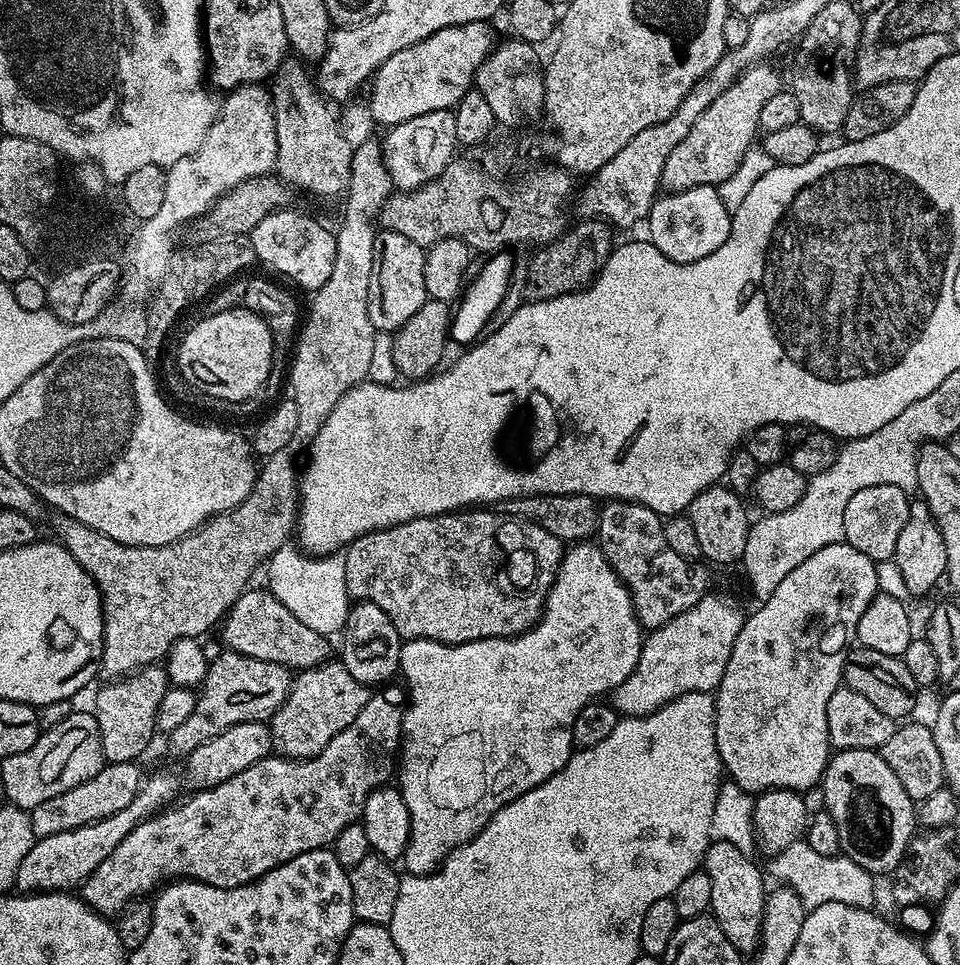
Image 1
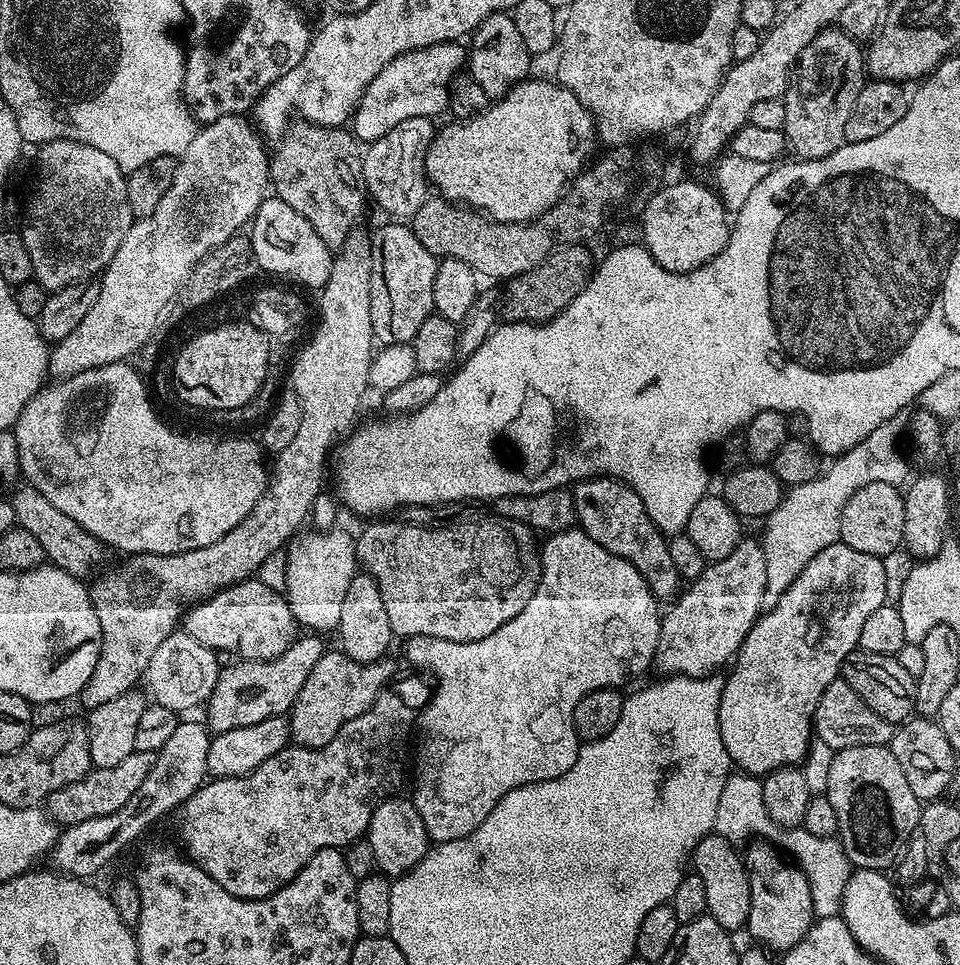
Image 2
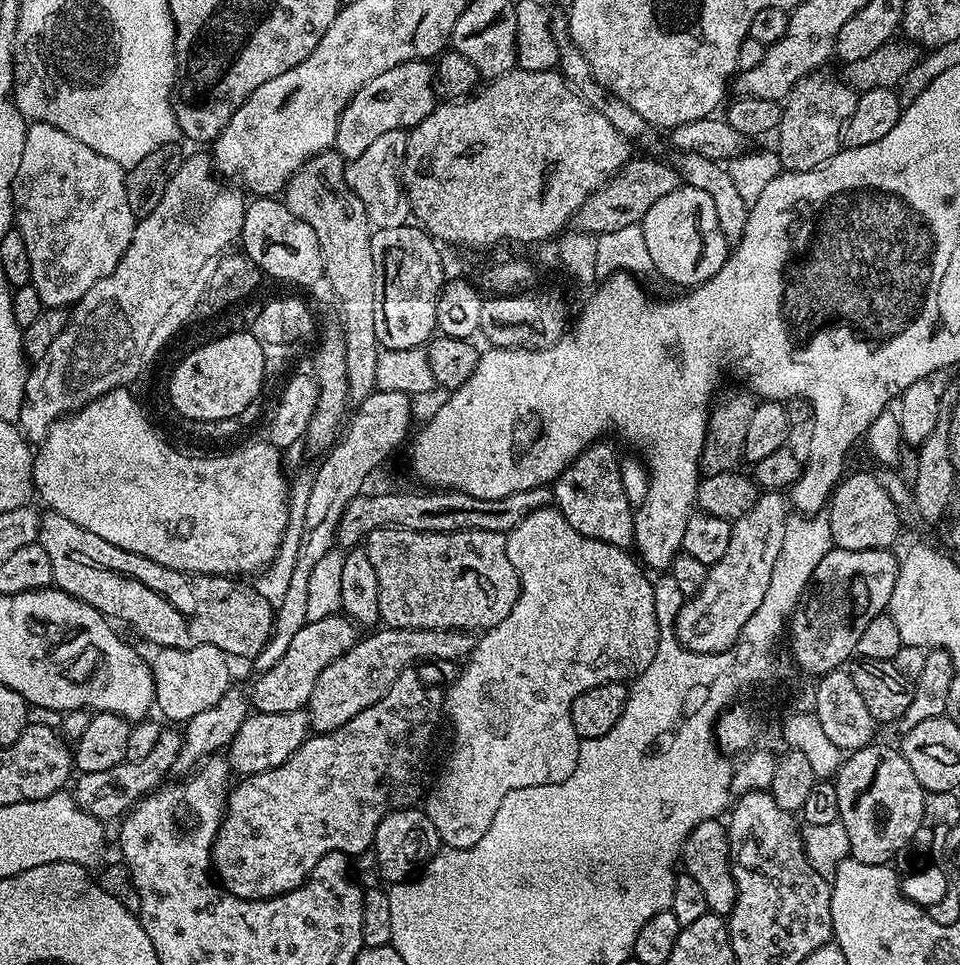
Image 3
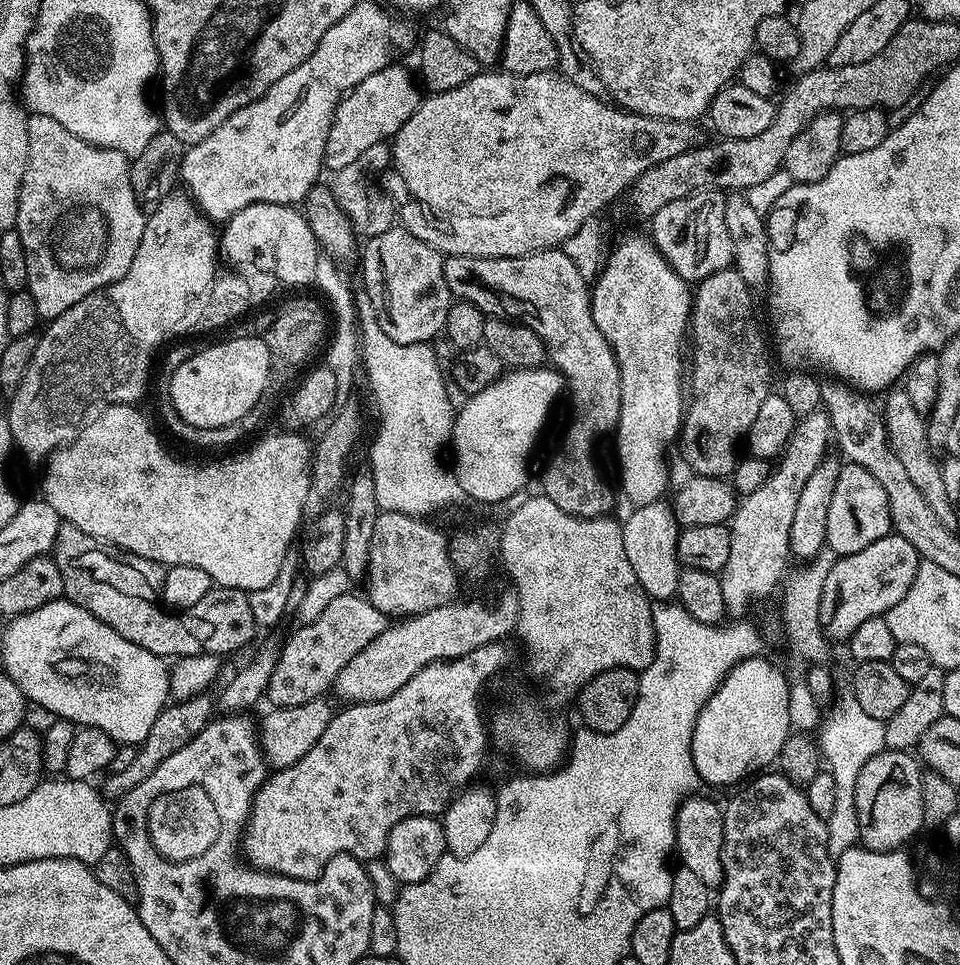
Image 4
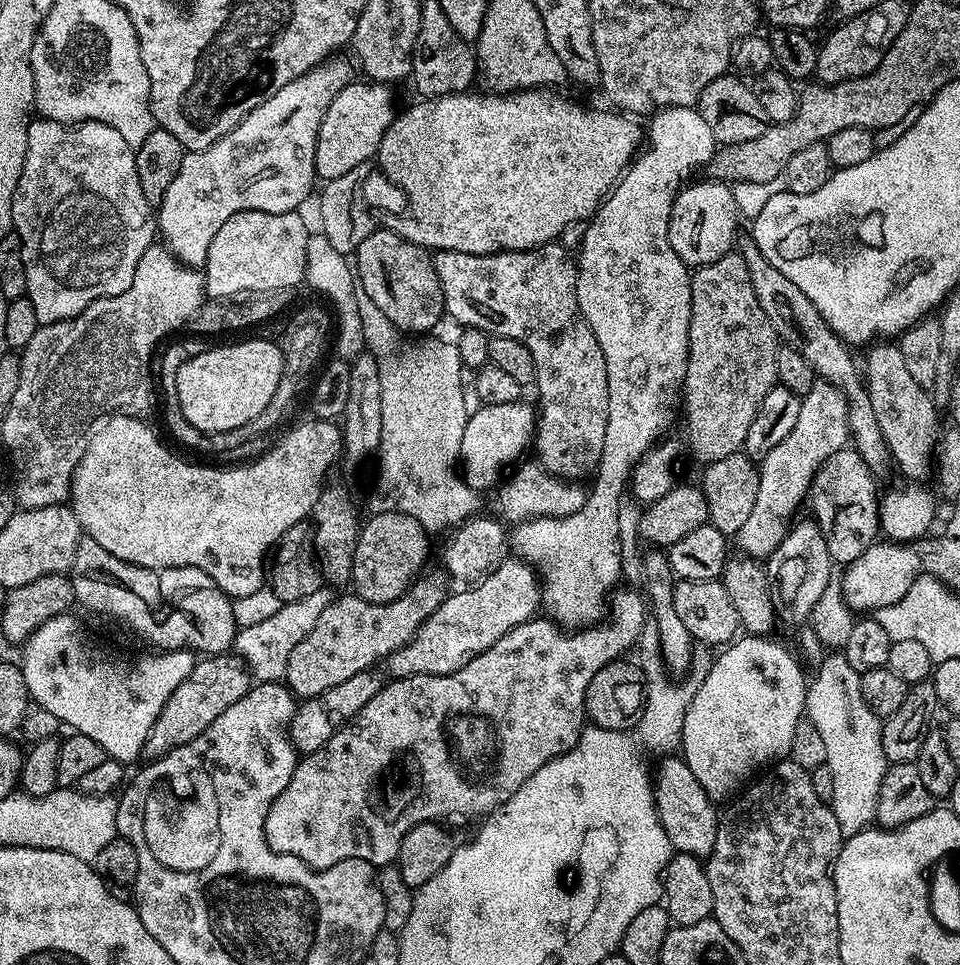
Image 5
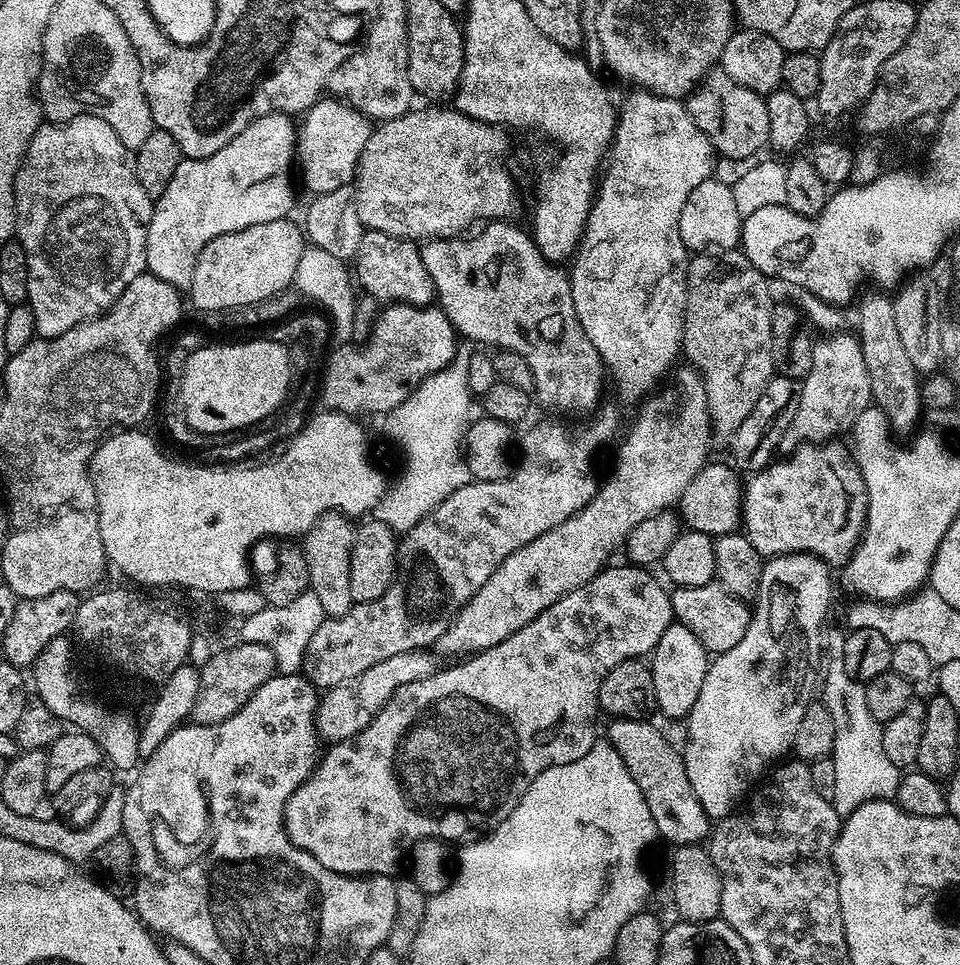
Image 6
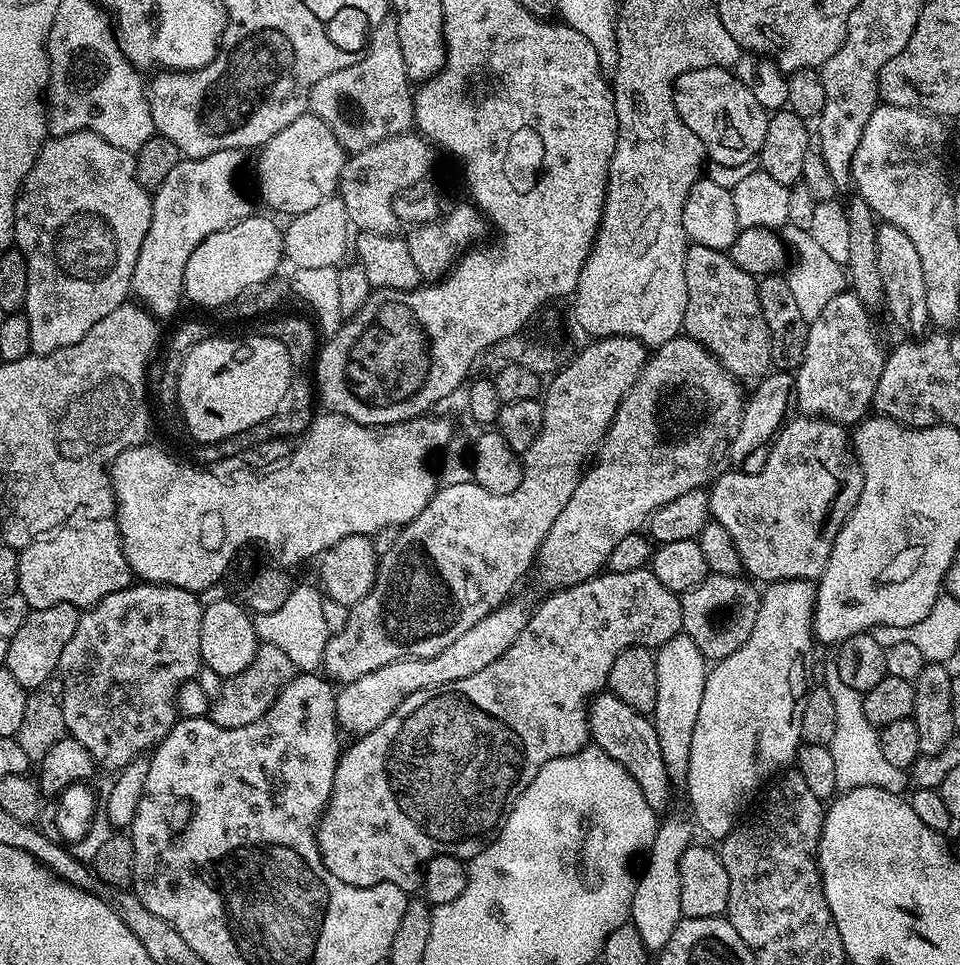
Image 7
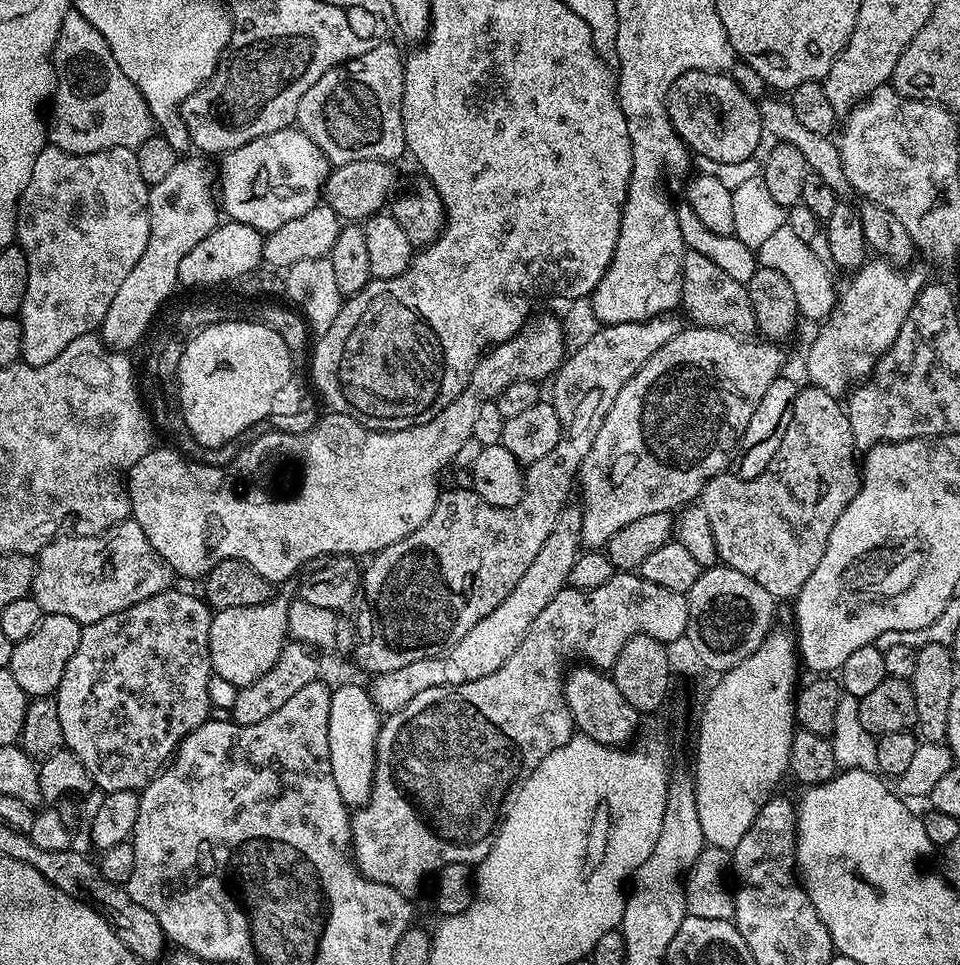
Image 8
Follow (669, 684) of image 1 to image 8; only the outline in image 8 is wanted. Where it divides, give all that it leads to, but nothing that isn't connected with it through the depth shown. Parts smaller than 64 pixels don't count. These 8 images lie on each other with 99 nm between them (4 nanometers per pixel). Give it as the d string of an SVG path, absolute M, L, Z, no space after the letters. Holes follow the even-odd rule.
M872 259L853 275L857 276L849 282L848 289L839 293L835 308L819 325L820 333L808 348L807 383L837 398L871 376L877 362L887 354L890 346L894 346L894 338L898 338L902 322L906 322L926 283L920 268L908 268L903 272L900 269L903 267L893 261Z

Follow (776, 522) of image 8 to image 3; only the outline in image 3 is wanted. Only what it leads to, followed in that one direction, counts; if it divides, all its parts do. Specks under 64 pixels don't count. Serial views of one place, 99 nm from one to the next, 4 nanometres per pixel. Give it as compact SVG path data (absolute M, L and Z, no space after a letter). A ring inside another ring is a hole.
M856 472L845 475L836 486L826 509L830 522L830 534L835 547L846 550L874 550L893 547L896 535L900 532L901 509L890 498L882 486L879 475Z

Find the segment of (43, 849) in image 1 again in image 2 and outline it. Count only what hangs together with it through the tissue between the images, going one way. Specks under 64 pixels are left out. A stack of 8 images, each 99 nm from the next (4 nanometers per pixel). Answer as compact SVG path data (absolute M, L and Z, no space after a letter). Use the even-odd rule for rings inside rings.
M179 721L174 733L170 734L169 741L155 755L154 766L146 774L142 786L134 792L125 806L113 814L71 824L59 833L50 853L53 867L64 875L91 879L92 875L108 865L120 850L140 837L154 822L184 804L207 779L211 737L209 729L201 721Z

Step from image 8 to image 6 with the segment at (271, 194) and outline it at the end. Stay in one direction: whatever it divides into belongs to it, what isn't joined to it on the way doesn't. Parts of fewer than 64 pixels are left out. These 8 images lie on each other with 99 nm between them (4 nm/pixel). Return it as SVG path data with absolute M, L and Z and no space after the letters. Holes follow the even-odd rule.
M335 98L317 100L307 112L303 113L301 120L304 121L299 121L298 124L295 158L299 179L301 176L305 186L316 196L330 194L330 190L349 187L353 183L356 167L362 158L362 150L366 150L366 142L374 127L373 121L369 120L367 116L363 116L358 110L354 110L349 104L343 104Z

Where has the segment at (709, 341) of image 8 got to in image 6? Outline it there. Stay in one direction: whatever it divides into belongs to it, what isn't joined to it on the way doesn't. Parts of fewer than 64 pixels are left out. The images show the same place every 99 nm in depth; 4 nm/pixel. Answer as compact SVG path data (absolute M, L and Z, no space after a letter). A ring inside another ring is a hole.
M683 367L675 369L676 380L669 379L668 388L653 391L639 405L640 413L616 452L616 465L605 480L603 477L592 501L534 542L526 542L522 550L514 550L486 586L462 606L452 625L435 642L435 651L441 657L460 658L506 642L510 634L522 630L526 622L534 622L558 598L586 586L609 567L608 559L621 551L638 522L679 505L682 490L709 463L708 447L714 441L704 381L695 368Z

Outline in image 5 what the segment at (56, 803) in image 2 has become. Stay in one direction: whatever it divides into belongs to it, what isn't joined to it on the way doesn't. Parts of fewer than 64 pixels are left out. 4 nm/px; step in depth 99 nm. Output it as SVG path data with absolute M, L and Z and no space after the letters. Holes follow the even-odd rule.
M221 654L197 659L186 682L182 682L182 686L170 694L166 706L162 706L162 714L158 714L144 743L143 759L148 762L157 760L170 754L170 750L178 750L178 746L186 746L186 742L198 738L198 734L202 734L202 730L206 730L206 726L218 718L218 714L230 710L238 698L246 695L249 687L250 673L239 656Z

